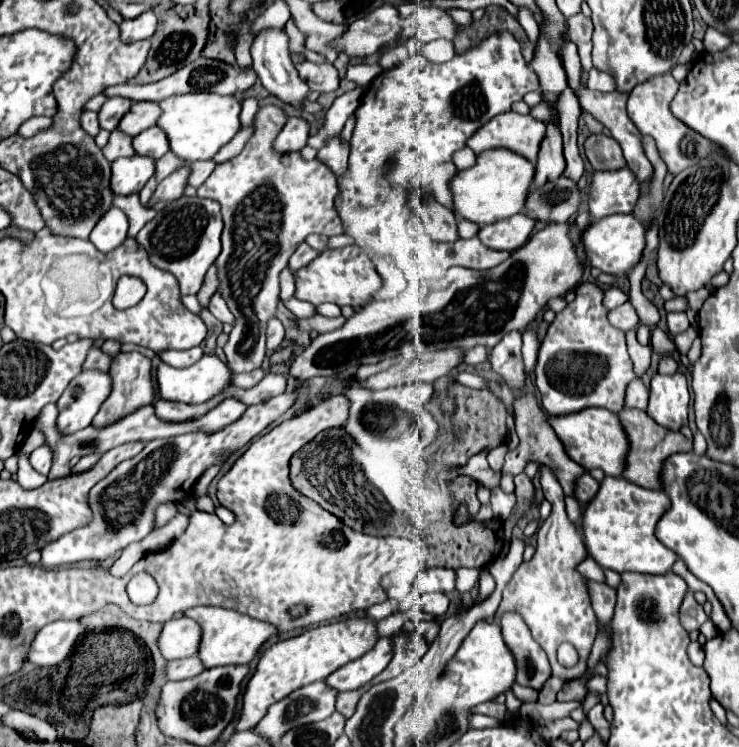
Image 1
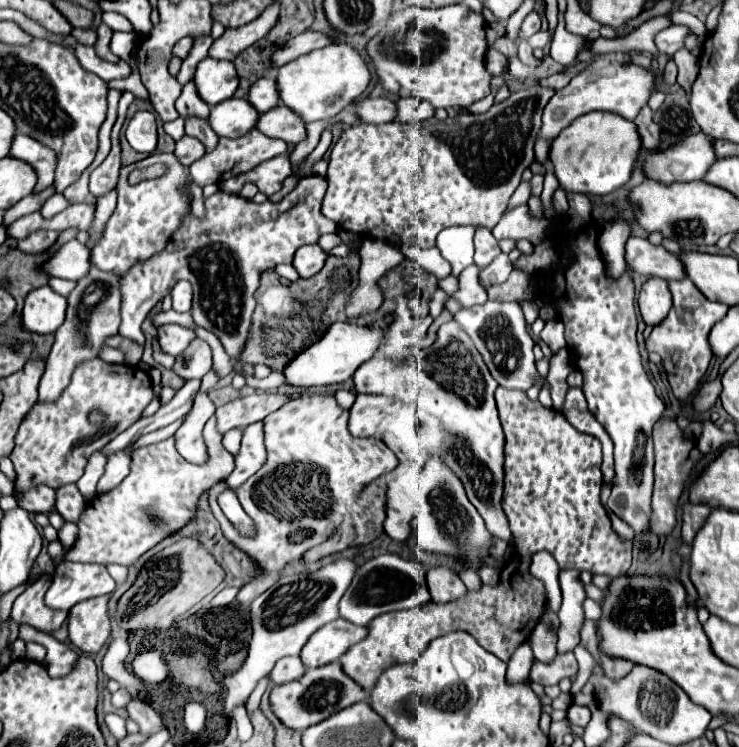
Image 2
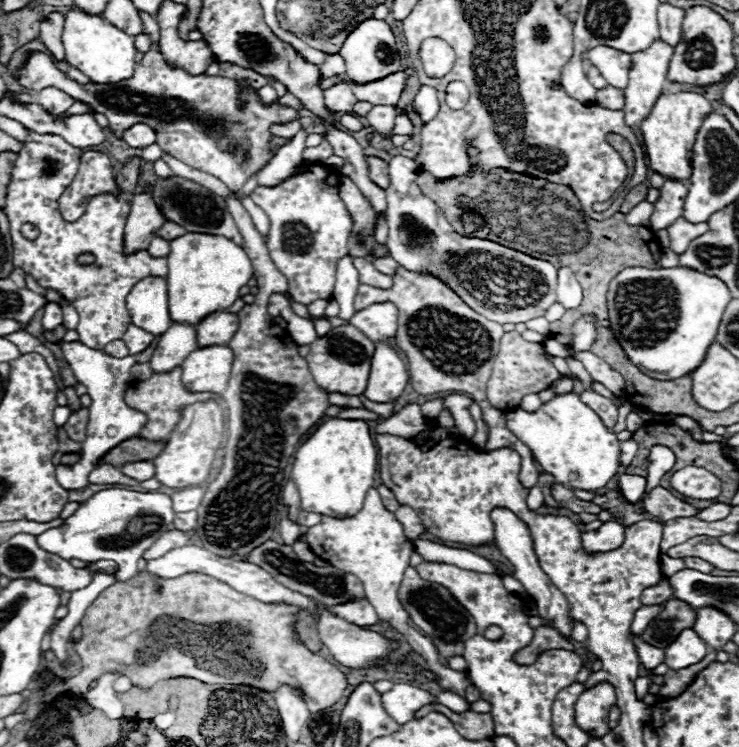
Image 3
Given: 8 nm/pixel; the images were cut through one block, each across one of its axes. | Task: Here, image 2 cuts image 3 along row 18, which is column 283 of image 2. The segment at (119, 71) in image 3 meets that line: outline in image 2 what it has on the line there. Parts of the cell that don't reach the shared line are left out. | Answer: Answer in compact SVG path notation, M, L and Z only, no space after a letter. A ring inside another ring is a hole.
M330 44L304 54L280 66L276 76L280 104L302 116L302 122L316 122L336 116L366 90L368 82L370 72L366 60L348 44Z

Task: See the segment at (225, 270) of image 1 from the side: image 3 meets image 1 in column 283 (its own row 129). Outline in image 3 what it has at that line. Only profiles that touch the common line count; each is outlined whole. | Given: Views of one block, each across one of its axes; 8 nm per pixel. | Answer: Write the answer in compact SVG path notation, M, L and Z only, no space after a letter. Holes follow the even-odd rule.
M140 12L140 18L144 24L144 32L148 32L148 36L152 38L152 48L144 54L144 60L136 64L134 76L130 80L110 86L92 82L80 86L78 82L62 74L48 54L32 52L28 64L20 72L18 82L36 92L46 86L68 92L68 96L72 96L74 100L80 100L92 106L96 112L104 114L108 118L108 128L116 138L122 138L124 132L132 128L132 124L148 124L156 132L158 146L166 154L196 170L220 178L230 190L240 192L246 180L258 174L260 168L264 168L264 164L268 164L268 160L276 154L276 150L270 148L270 126L288 124L292 120L298 120L300 114L290 106L282 106L280 102L272 102L270 106L266 106L256 90L248 90L244 102L238 94L236 80L208 74L188 76L184 68L168 66L160 52L158 22L146 12Z

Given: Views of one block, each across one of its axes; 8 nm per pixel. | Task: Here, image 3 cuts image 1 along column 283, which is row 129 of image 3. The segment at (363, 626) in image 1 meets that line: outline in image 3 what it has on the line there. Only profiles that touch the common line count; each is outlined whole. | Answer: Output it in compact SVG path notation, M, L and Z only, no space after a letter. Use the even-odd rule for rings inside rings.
M676 92L670 96L660 96L656 106L652 108L650 116L640 124L642 136L644 136L644 148L648 156L648 166L670 178L670 180L684 180L688 184L692 176L692 164L690 164L690 150L696 140L696 132L700 130L702 118L712 112L712 104L694 92Z

